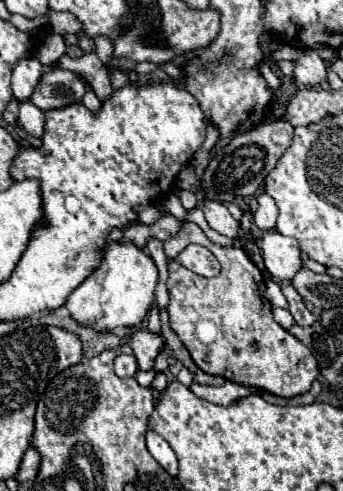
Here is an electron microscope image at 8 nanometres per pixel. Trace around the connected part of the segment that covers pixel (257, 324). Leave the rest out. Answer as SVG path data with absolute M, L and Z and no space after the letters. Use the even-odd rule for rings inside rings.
M188 221L176 237L164 243L164 253L168 257L170 327L202 371L278 397L294 397L310 389L312 381L320 375L318 363L304 343L274 321L270 301L258 291L258 285L266 285L264 277L242 249L214 245L196 223ZM188 243L208 247L222 265L220 275L206 279L180 265L176 257Z

